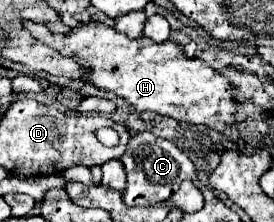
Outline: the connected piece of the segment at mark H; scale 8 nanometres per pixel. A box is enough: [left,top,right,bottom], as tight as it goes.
[23,21,241,141]

